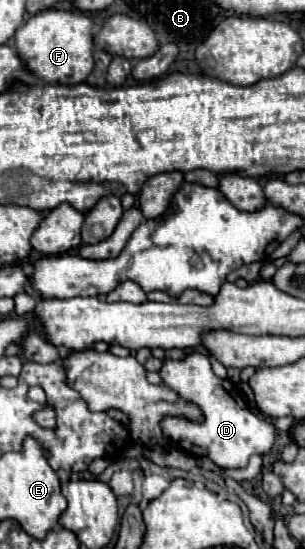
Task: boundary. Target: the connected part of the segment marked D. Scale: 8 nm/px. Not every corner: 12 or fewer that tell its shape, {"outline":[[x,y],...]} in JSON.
{"outline":[[208,355],[166,359],[162,385],[204,419],[164,417],[188,455],[240,469],[276,427],[252,413]]}

